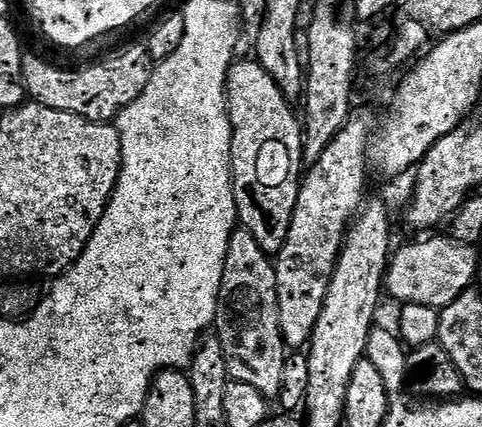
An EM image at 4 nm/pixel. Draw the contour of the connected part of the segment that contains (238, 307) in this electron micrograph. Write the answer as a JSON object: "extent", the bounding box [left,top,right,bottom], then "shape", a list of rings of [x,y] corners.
{"extent":[213,229,288,401],"shape":[[[244,229],[235,230],[228,241],[228,253],[224,261],[224,277],[220,281],[220,297],[214,318],[213,330],[222,346],[222,356],[226,362],[226,374],[233,381],[244,381],[244,385],[252,385],[252,389],[260,389],[260,393],[268,401],[281,396],[288,378],[286,372],[286,354],[288,348],[280,329],[280,309],[278,308],[278,290],[276,289],[275,264],[271,256],[256,245],[256,237]]]}

